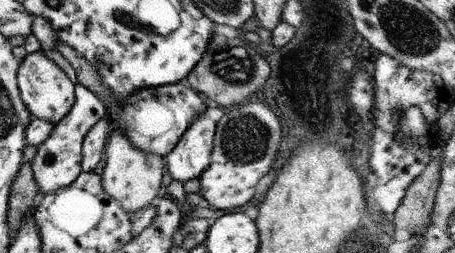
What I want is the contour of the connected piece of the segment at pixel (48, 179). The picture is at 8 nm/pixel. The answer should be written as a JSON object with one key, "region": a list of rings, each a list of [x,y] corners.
{"region":[[[75,83],[75,102],[64,119],[53,128],[51,136],[38,146],[37,154],[32,160],[33,178],[39,188],[40,196],[55,192],[69,186],[79,176],[82,161],[82,144],[87,132],[95,122],[109,116],[105,106],[97,96],[79,83]]]}

